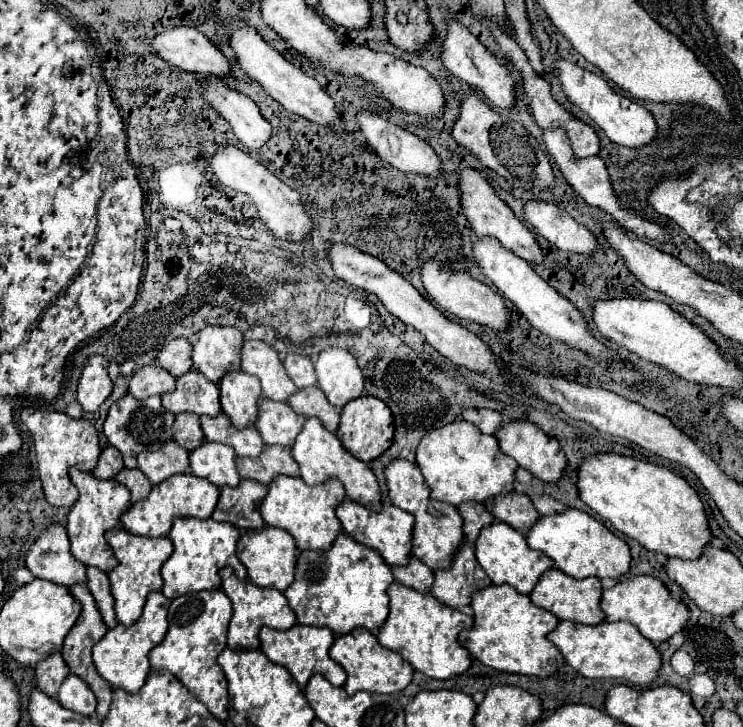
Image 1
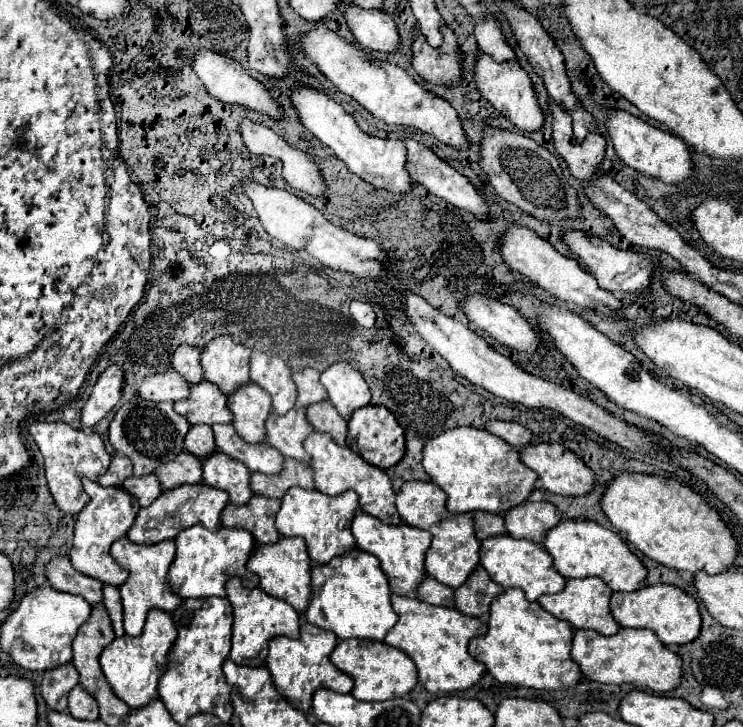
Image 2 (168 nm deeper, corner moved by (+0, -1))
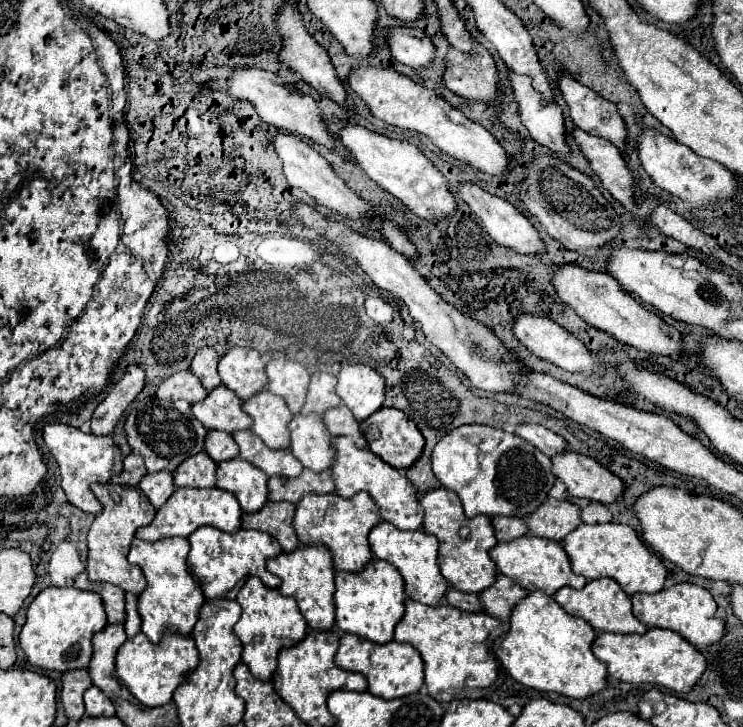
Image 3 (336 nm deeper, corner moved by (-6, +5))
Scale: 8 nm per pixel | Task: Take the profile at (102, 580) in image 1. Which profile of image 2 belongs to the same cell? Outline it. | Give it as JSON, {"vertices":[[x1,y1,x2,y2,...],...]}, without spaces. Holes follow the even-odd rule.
{"vertices":[[104,585,104,599,102,599,104,607,108,609,108,615,112,619,112,627,116,637,124,635,124,627,122,627,122,603,120,603,120,591,114,585]]}

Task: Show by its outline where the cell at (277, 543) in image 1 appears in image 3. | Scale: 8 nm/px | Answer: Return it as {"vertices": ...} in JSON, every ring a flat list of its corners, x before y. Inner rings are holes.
{"vertices":[[300,545,296,553,282,553,268,561,268,571,282,579,280,593,294,597,300,613,308,621,308,627,314,631,332,631,334,629,334,565,332,553,322,545]]}

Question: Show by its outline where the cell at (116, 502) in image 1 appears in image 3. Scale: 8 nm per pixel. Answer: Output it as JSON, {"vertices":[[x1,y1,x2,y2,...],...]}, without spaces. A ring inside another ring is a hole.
{"vertices":[[92,485,94,495,102,503,104,511,94,519,90,533,88,533,88,563,86,563,86,573,90,581,100,581,100,583,112,583,118,585,120,589,140,595,146,589,146,579,138,565,130,565,126,555,130,551,130,543,134,539,134,533,138,527,150,525,152,519,156,517,154,505,150,505,148,497,134,487,126,485]]}

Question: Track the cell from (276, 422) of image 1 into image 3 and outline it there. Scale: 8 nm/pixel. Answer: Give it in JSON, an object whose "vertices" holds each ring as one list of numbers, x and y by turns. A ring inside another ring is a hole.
{"vertices":[[312,413,310,417,296,415,290,421,290,435,290,451,306,469,324,471,332,467,336,451,332,447,332,435,320,417,314,417]]}

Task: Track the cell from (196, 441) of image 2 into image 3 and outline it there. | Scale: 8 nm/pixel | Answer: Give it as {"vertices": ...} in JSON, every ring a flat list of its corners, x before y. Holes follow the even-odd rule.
{"vertices":[[208,431,206,437,206,453,212,457,212,461,222,463,238,457,238,445,232,439,232,435,222,431]]}

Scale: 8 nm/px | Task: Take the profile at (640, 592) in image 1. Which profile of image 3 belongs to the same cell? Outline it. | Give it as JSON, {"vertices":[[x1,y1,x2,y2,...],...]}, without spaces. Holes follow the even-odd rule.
{"vertices":[[678,583,678,585,670,587,670,589,662,589,658,593,654,593,654,595,638,593,638,595,632,597,632,605,634,605,634,615,644,625,672,629,672,631,680,633,686,641,696,645,696,647,712,645,716,641,720,641,722,635,726,633,724,621,716,617,716,609,718,609,716,601,712,599,710,591,700,587,700,585]]}

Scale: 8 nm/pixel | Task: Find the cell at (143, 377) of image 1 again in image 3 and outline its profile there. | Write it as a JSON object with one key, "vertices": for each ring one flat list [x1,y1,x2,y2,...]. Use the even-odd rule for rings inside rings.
{"vertices":[[182,371,182,373,174,373,172,377,168,377,158,387,156,397,168,399,168,401,186,399,188,403,198,403,208,397,208,391,202,387,202,383,198,381,198,377,194,377,192,371]]}

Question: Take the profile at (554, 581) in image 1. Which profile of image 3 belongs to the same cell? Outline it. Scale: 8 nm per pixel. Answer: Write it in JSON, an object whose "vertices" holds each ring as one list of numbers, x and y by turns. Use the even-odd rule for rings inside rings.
{"vertices":[[594,579,594,581,588,581,582,589,562,587,556,591,554,599,570,615,586,619,598,631,610,631,610,633,622,633,622,635,646,633,648,631,648,627,634,617,630,597,620,589,620,585,614,579]]}

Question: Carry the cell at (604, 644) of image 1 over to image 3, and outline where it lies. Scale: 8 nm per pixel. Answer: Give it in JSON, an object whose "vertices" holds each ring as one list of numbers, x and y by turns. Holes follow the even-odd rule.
{"vertices":[[648,629,644,635,618,635,598,631,592,645,594,655,606,663,608,675,626,683,654,683,676,693,688,693,706,669,704,655,682,635,670,629]]}

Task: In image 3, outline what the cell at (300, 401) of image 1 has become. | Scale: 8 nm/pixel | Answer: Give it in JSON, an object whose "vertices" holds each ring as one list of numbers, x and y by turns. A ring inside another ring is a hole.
{"vertices":[[340,405,338,409,330,409,330,413,326,413,326,417,324,417,324,423,334,437,348,435,348,437,356,439,358,447,362,447,362,449,368,447,362,431,360,431,360,423,354,419,350,409,346,409,344,405]]}

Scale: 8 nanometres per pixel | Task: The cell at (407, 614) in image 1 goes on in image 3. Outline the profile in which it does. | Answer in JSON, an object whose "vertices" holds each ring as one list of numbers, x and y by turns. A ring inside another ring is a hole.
{"vertices":[[406,601,406,613,402,621,396,625,396,641,410,643,420,651,424,657,424,675,426,675,426,687,430,697,434,697,440,703,450,703,452,699,462,699,470,689,486,689,498,679,498,661,490,653,490,645,486,641,492,641,508,631,508,623,502,623,486,613,466,613,460,609,454,609,450,605,438,605,438,607,428,607,416,601]]}

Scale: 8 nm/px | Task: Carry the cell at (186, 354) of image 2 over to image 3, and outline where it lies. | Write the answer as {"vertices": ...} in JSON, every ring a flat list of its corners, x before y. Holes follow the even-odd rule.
{"vertices":[[200,349,200,353,192,359,190,369,208,391,216,389,222,383,218,375,218,361,220,361,220,355,214,349]]}

